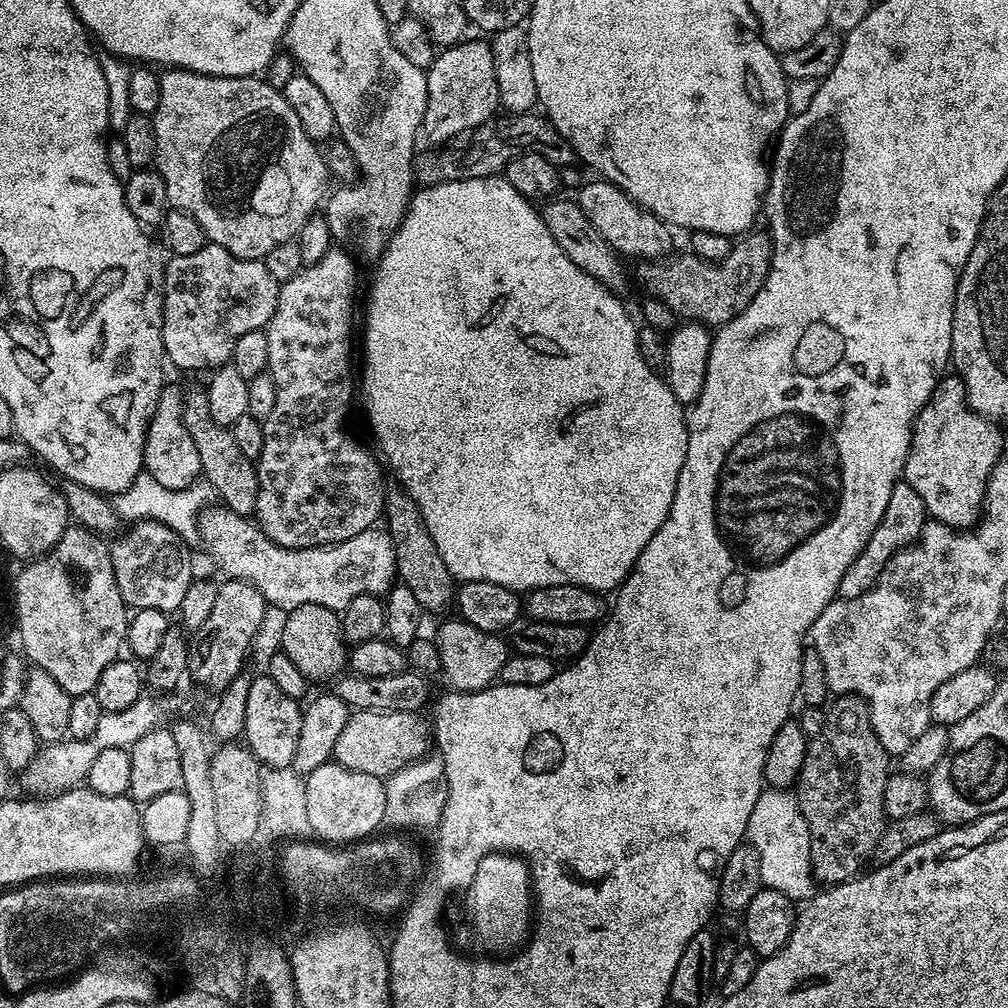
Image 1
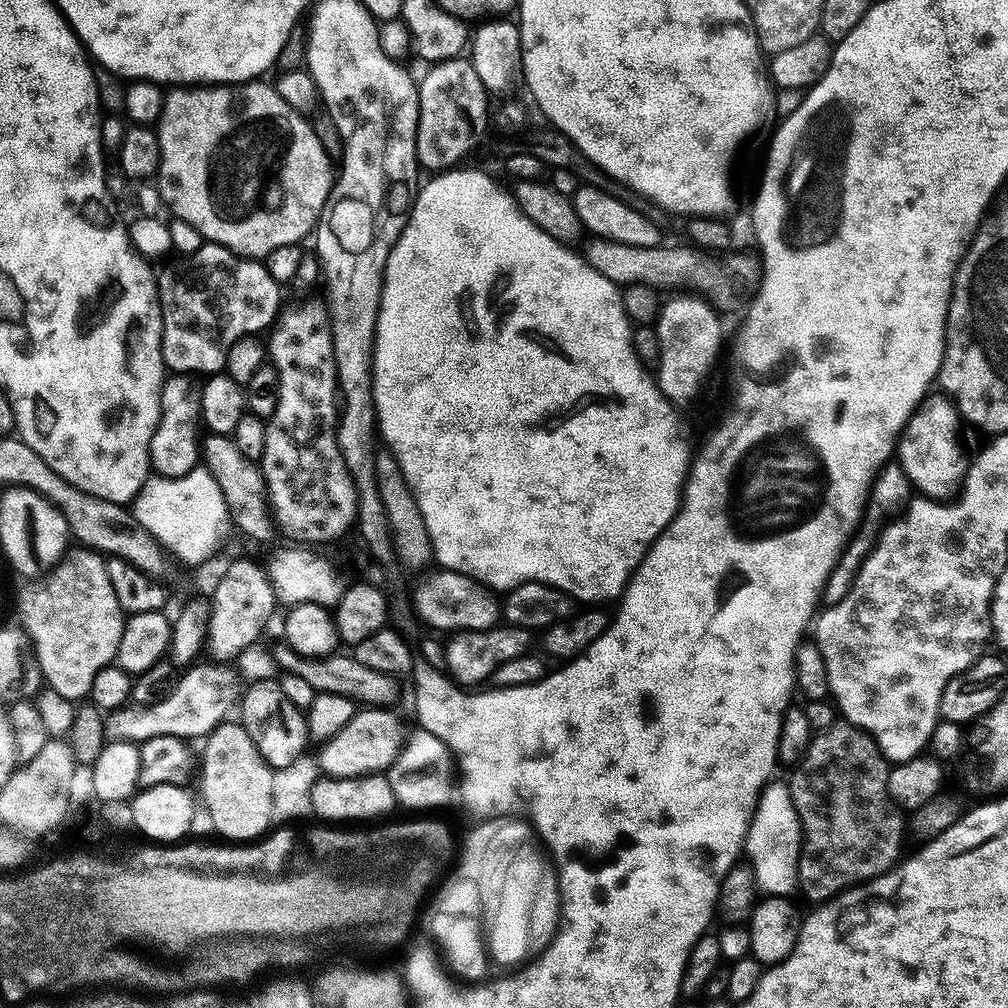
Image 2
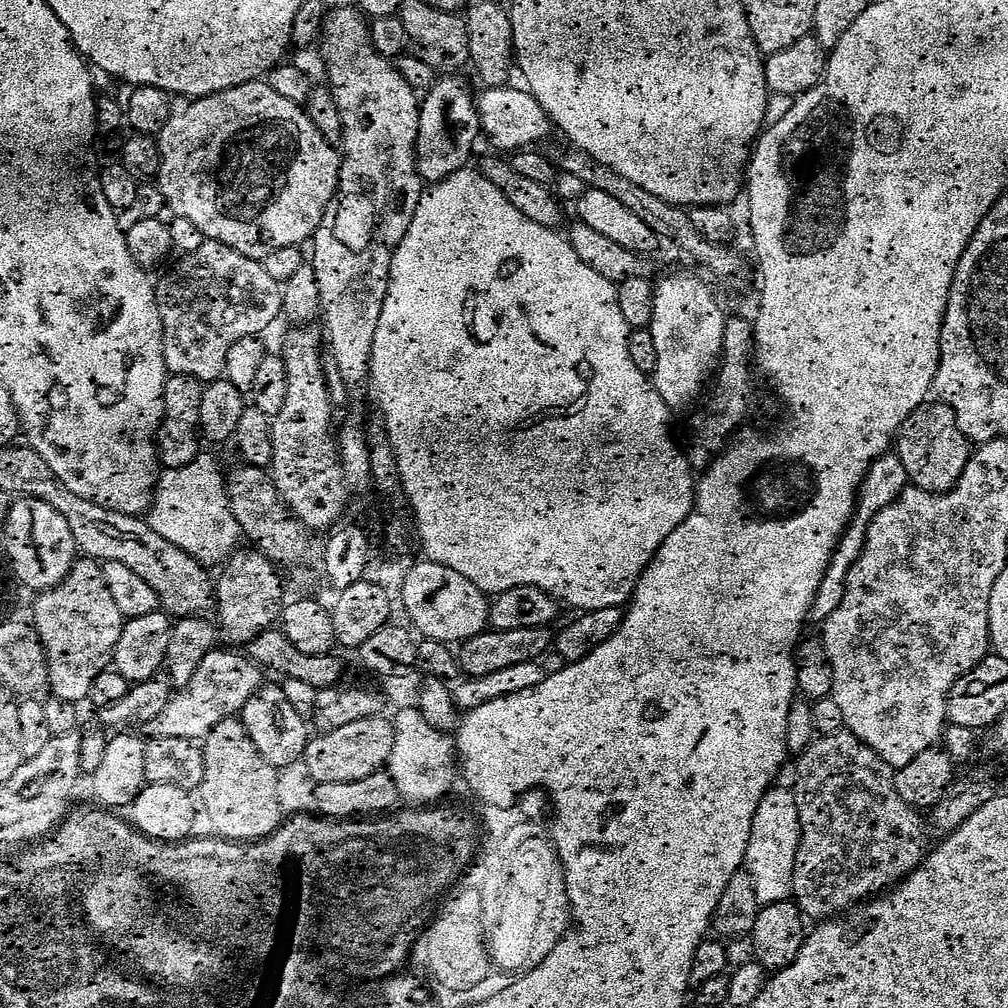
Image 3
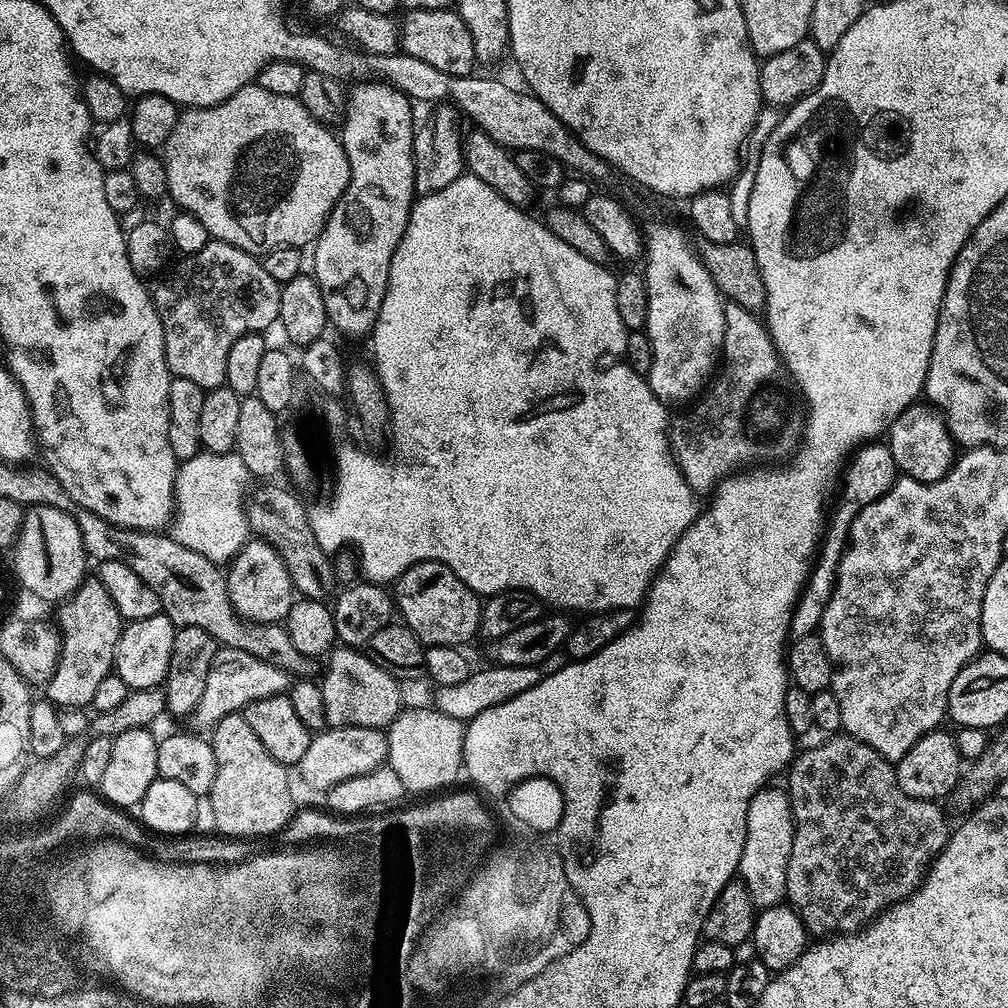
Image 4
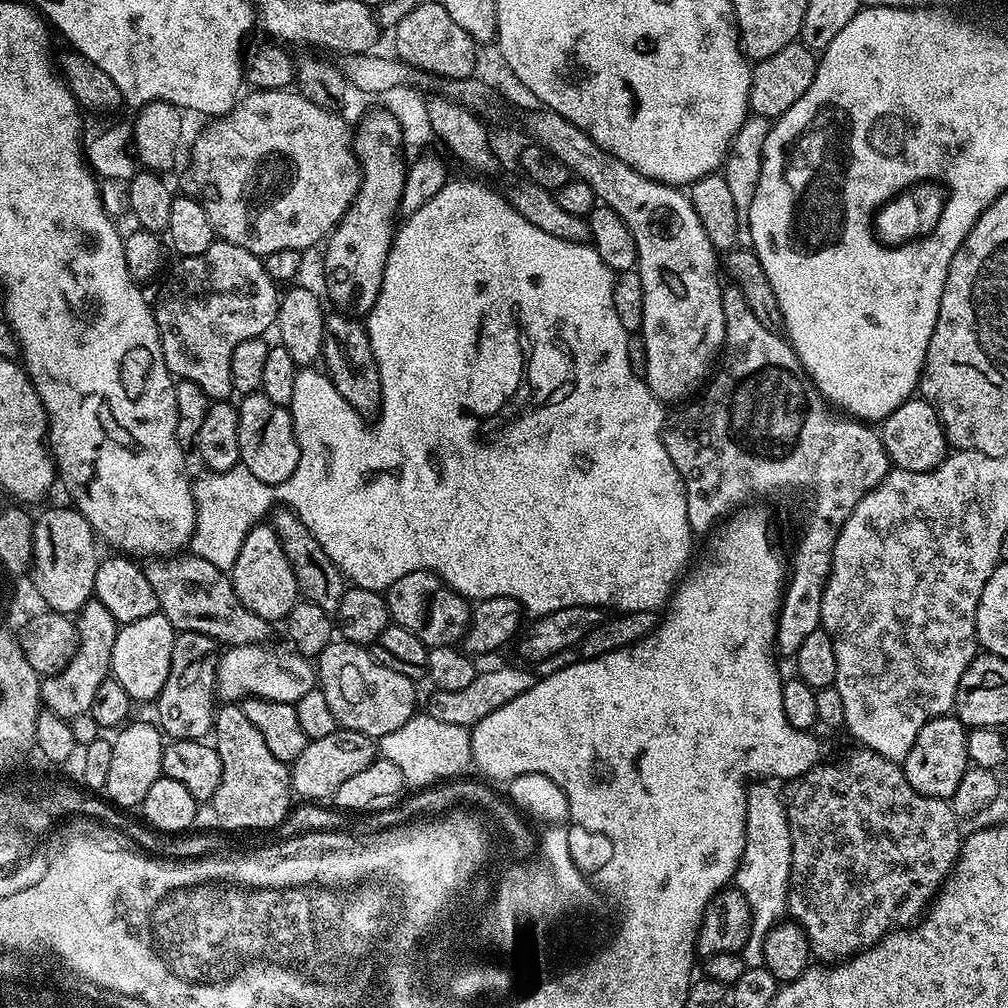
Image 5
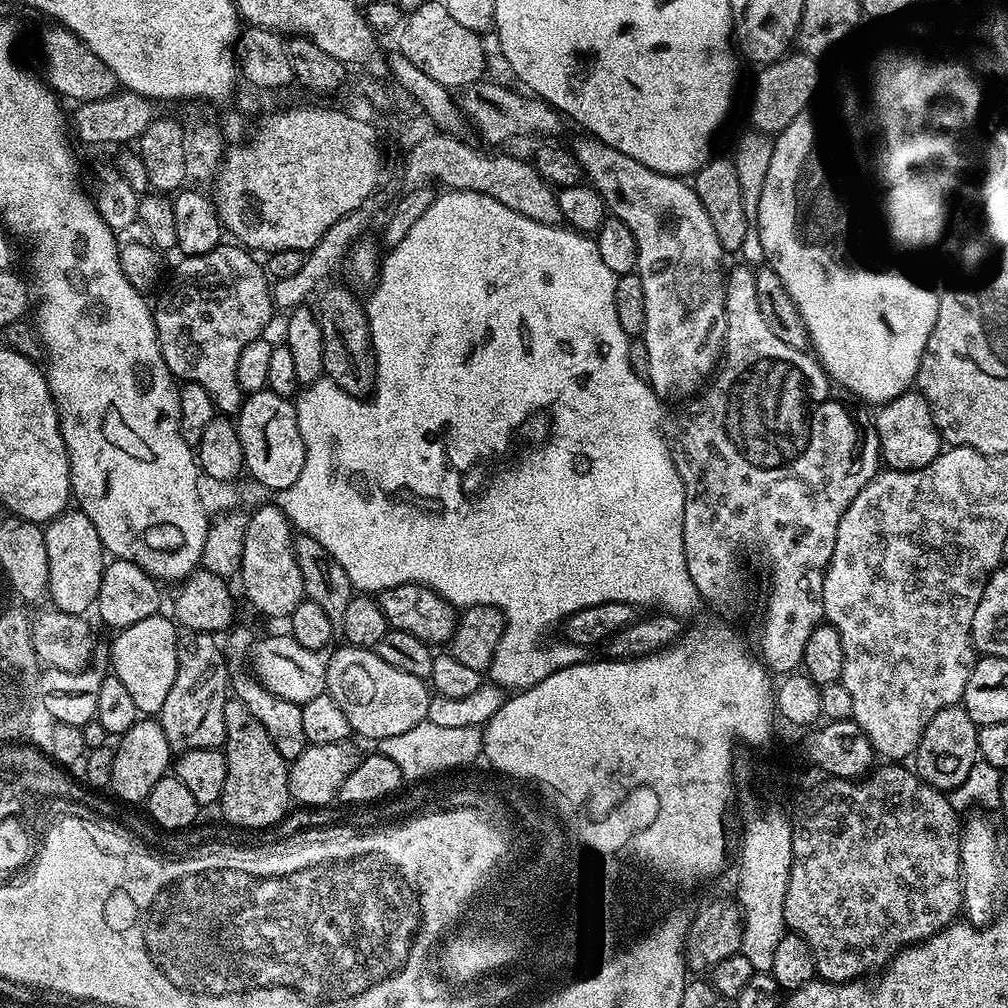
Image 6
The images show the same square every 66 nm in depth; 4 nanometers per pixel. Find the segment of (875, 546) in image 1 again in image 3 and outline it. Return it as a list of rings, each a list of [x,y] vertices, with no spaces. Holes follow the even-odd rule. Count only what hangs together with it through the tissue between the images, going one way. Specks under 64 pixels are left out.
[[[895,451],[885,452],[884,455],[879,456],[877,460],[873,460],[868,465],[868,470],[864,473],[864,478],[861,480],[858,489],[854,518],[849,520],[848,527],[841,534],[840,541],[836,543],[836,549],[832,551],[826,570],[822,574],[822,580],[818,582],[818,590],[814,594],[812,605],[808,611],[808,620],[811,623],[816,623],[816,626],[823,625],[824,619],[830,614],[834,614],[838,602],[842,602],[846,574],[852,563],[858,558],[860,549],[864,546],[864,530],[868,521],[871,520],[875,512],[885,508],[894,498],[898,498],[900,491],[909,487],[909,484],[906,466],[902,466],[902,462],[896,456]]]

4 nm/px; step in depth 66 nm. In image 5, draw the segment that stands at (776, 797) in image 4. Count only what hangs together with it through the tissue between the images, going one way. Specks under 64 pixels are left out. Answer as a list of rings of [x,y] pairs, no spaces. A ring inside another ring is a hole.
[[[752,782],[748,785],[748,797],[746,798],[746,842],[742,850],[740,864],[736,868],[734,877],[735,887],[746,894],[746,902],[750,902],[750,914],[752,915],[752,933],[746,942],[744,951],[745,968],[759,968],[764,963],[764,935],[774,925],[785,919],[788,907],[788,879],[792,869],[792,839],[790,838],[790,822],[788,810],[784,806],[784,796],[776,793],[768,782]]]

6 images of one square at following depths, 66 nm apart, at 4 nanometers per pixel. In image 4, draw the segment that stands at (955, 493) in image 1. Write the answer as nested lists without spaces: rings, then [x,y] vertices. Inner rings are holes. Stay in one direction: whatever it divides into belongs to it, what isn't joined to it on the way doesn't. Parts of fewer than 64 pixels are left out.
[[[917,402],[902,410],[886,430],[886,443],[897,469],[918,482],[938,482],[958,459],[957,445],[948,433],[948,421],[939,408],[927,402]]]

